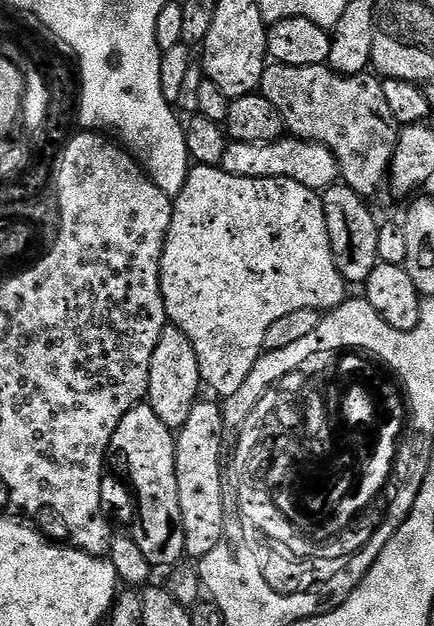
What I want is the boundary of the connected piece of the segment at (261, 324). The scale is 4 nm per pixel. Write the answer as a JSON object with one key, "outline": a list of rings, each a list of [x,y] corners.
{"outline":[[[204,164],[192,167],[187,174],[187,181],[181,194],[174,197],[169,222],[169,234],[165,238],[163,257],[161,258],[161,294],[165,302],[167,319],[189,342],[193,342],[193,354],[197,354],[199,378],[204,385],[207,384],[219,395],[225,398],[233,394],[249,378],[253,366],[263,355],[265,334],[269,334],[269,326],[273,322],[285,318],[285,314],[293,314],[296,310],[313,310],[326,314],[331,309],[341,306],[349,296],[349,285],[337,270],[333,262],[333,250],[329,242],[329,230],[325,226],[325,210],[323,198],[312,188],[301,186],[301,182],[293,182],[289,178],[237,178],[233,174],[224,172],[222,167],[210,168]]]}

